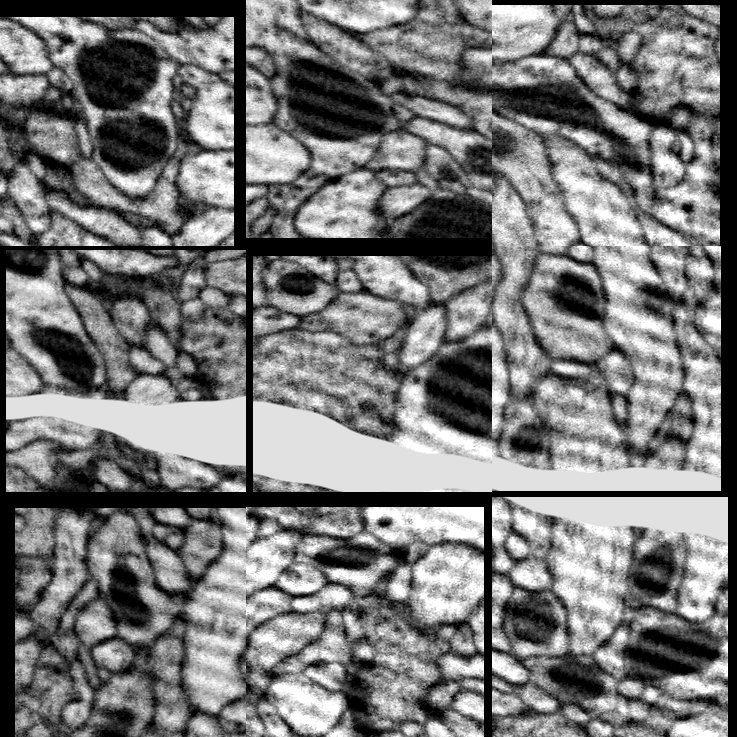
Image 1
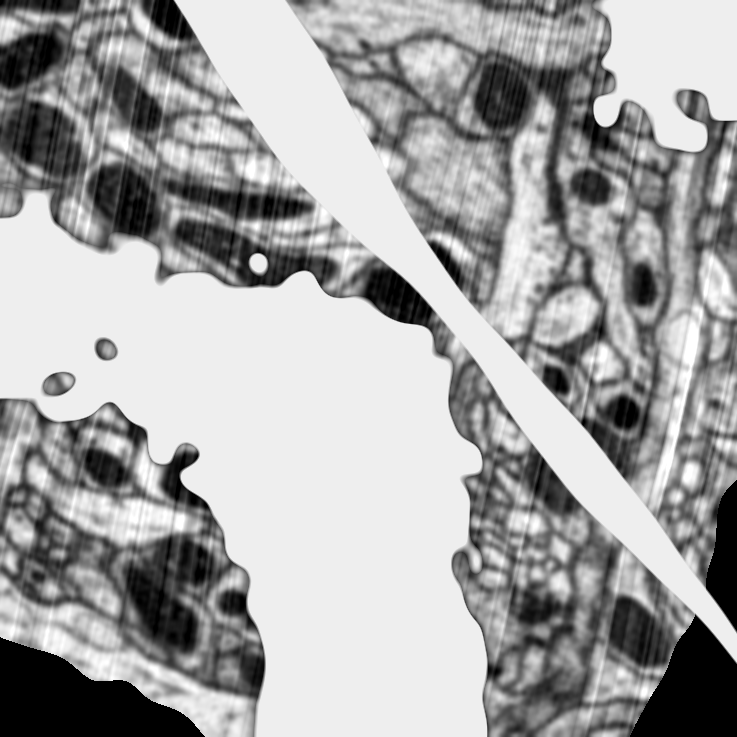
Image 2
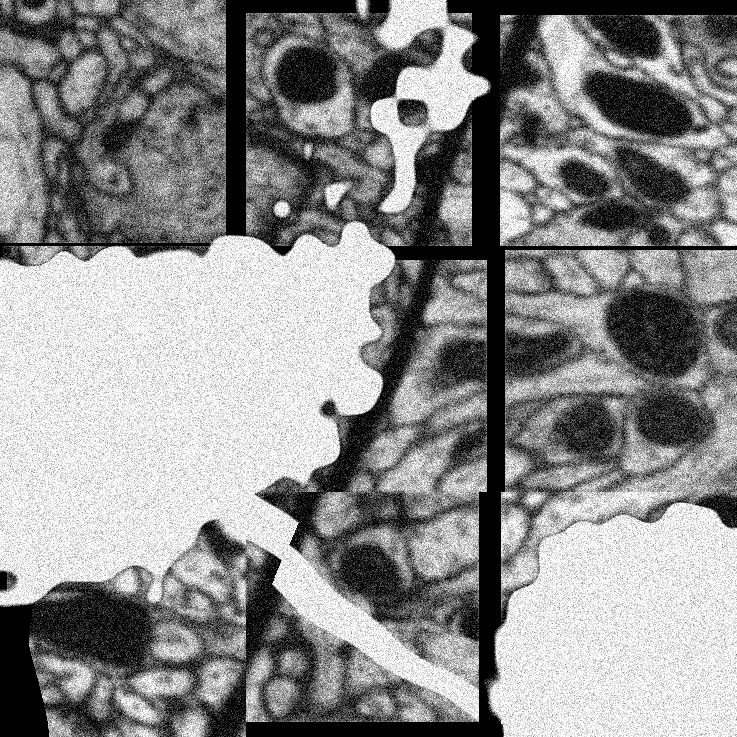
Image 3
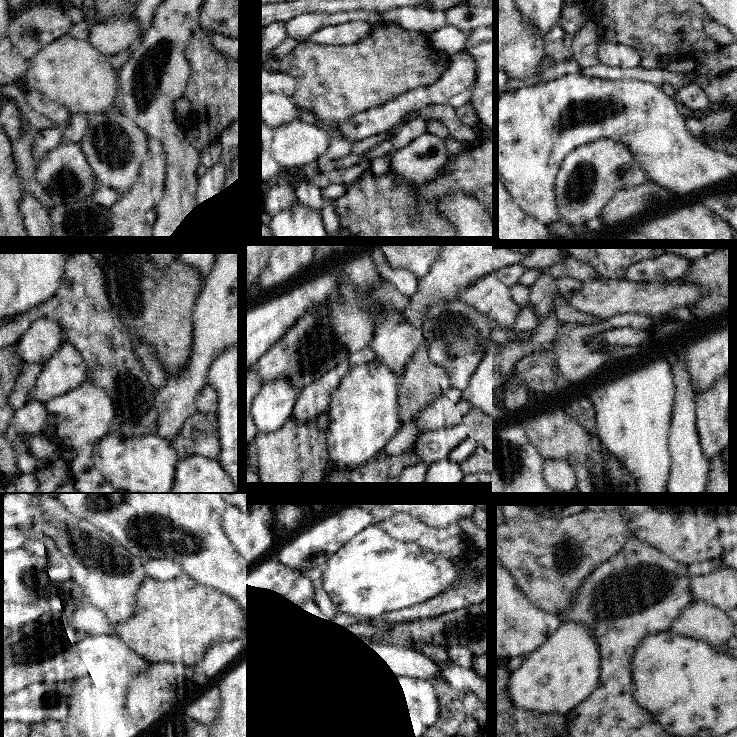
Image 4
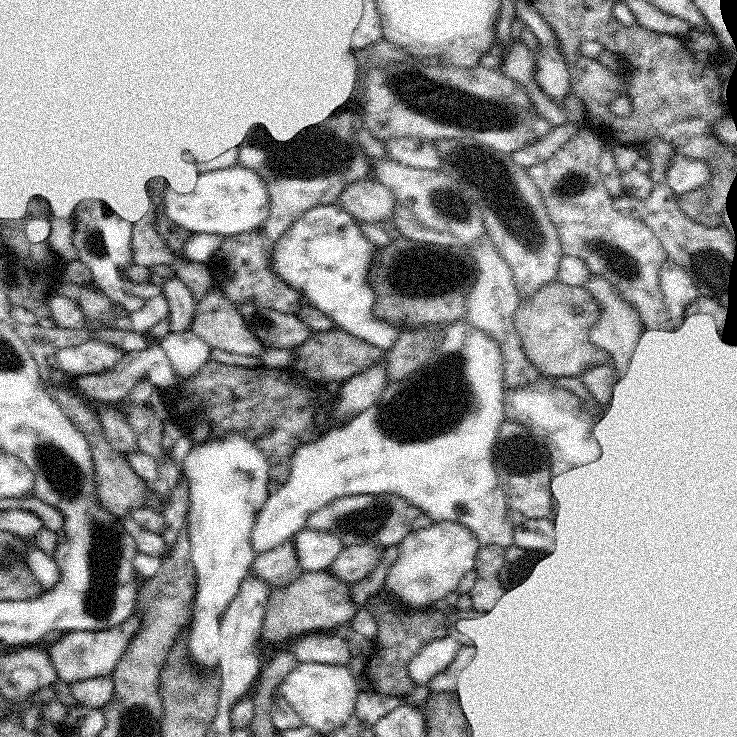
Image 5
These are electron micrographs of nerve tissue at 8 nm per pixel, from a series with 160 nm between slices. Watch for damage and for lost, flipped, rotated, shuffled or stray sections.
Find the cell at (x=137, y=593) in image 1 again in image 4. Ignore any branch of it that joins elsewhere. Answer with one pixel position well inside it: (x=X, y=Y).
(x=526, y=134)

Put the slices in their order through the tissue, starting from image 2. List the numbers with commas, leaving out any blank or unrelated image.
2, 3, 4, 5, 1

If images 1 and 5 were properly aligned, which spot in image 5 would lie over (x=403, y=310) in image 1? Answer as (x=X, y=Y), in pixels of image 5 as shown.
(x=361, y=346)

